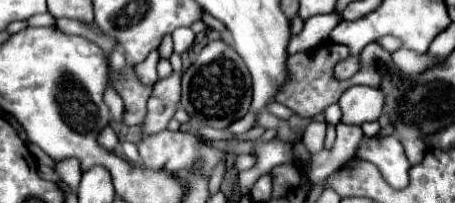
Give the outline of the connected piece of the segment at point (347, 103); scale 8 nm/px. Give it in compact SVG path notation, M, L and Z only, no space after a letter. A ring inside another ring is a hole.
M352 86L340 98L342 122L346 124L364 124L378 120L384 106L384 94L366 86Z

